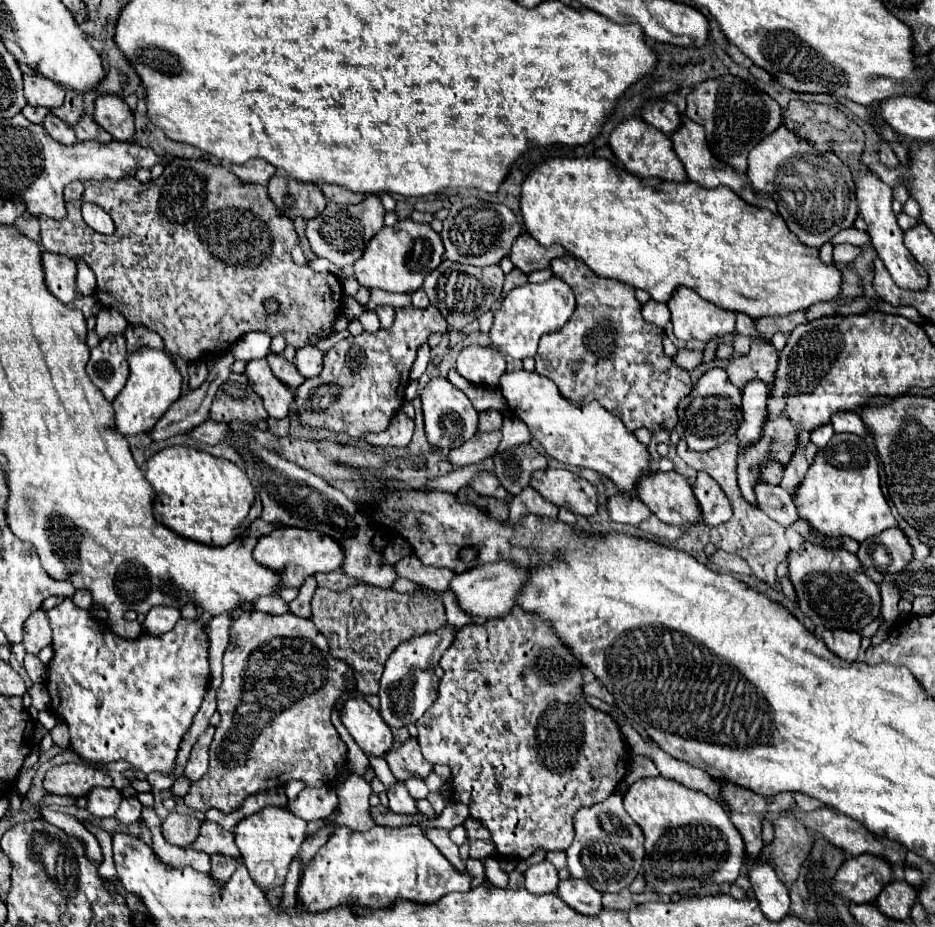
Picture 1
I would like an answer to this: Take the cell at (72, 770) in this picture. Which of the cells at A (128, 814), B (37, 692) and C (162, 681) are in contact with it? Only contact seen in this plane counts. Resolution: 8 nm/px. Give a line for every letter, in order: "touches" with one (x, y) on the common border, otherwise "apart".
A: apart
B: apart
C: touches (89, 762)

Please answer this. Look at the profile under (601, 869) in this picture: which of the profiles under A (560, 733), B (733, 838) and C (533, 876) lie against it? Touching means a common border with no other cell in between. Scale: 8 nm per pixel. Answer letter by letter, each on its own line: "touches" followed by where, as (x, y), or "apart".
A: touches (572, 821)
B: touches (640, 829)
C: touches (552, 864)

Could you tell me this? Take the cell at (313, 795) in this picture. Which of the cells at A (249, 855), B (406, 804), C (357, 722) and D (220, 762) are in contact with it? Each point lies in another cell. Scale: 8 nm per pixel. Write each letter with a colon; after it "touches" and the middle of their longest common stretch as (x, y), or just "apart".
A: touches (296, 814)
B: apart
C: apart
D: touches (320, 787)

